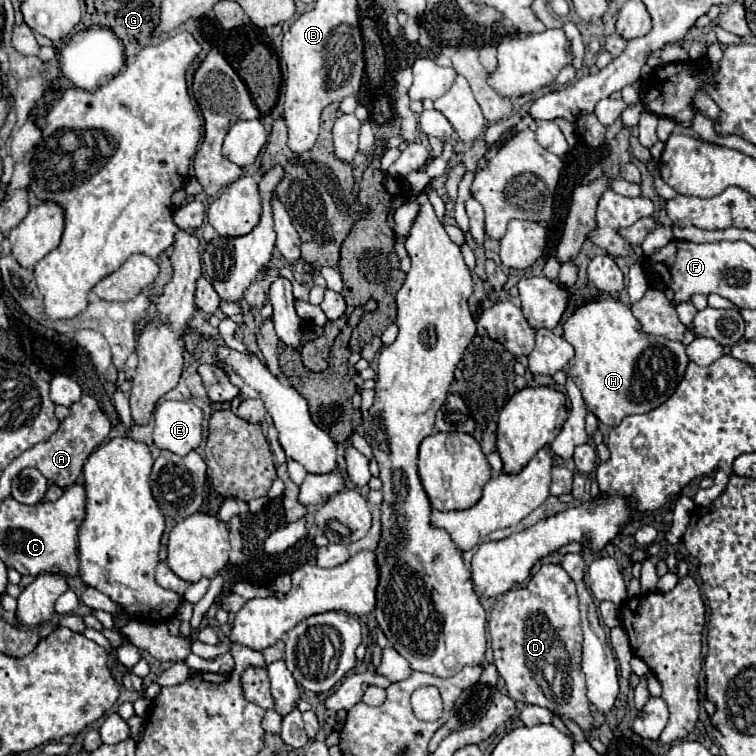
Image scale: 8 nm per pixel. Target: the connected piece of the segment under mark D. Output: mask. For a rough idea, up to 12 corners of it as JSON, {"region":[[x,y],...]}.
{"region":[[562,565],[498,597],[494,663],[514,701],[592,729],[578,595]]}

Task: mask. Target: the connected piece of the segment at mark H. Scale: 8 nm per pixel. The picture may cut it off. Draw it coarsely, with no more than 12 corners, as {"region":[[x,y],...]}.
{"region":[[588,295],[566,373],[608,427],[648,413],[690,363],[630,307]]}

